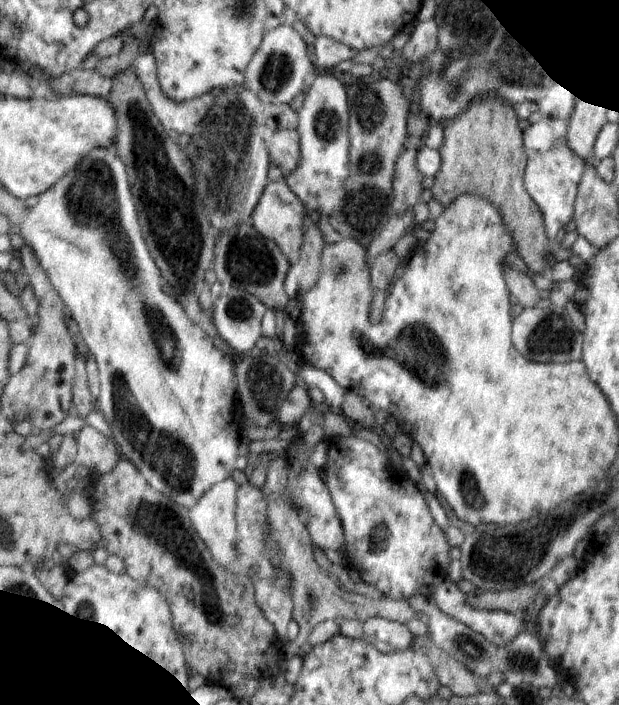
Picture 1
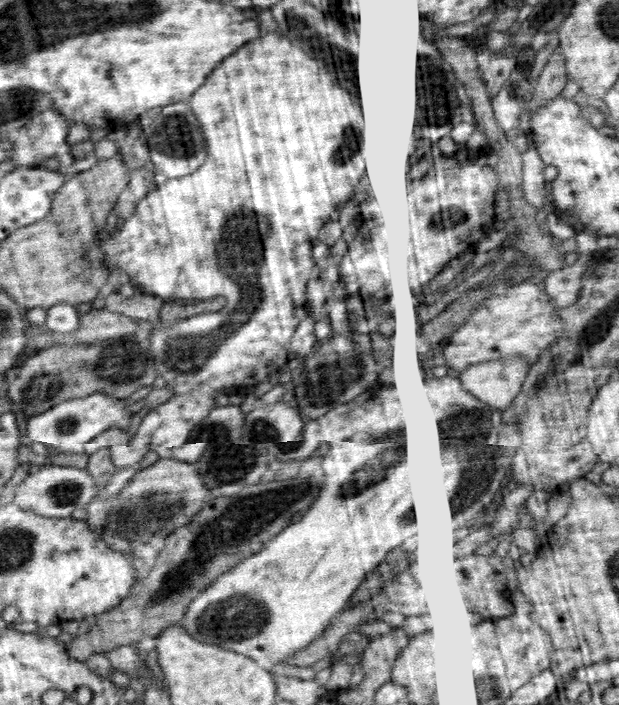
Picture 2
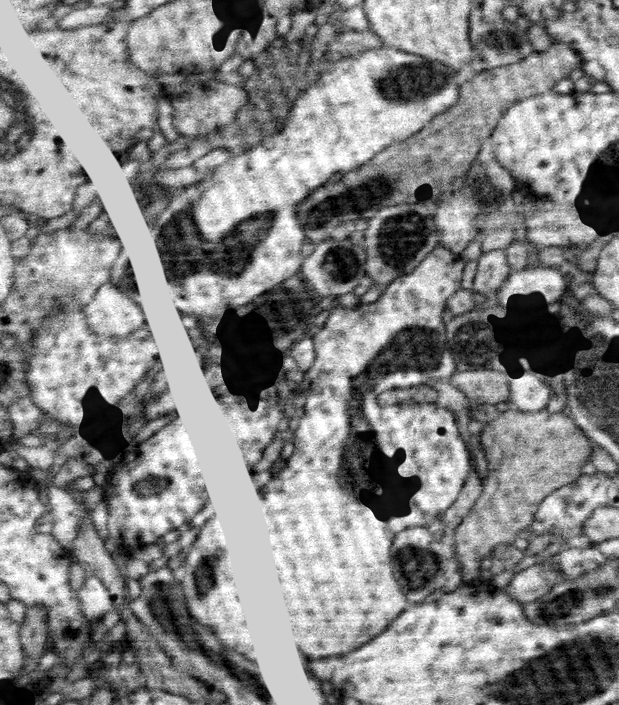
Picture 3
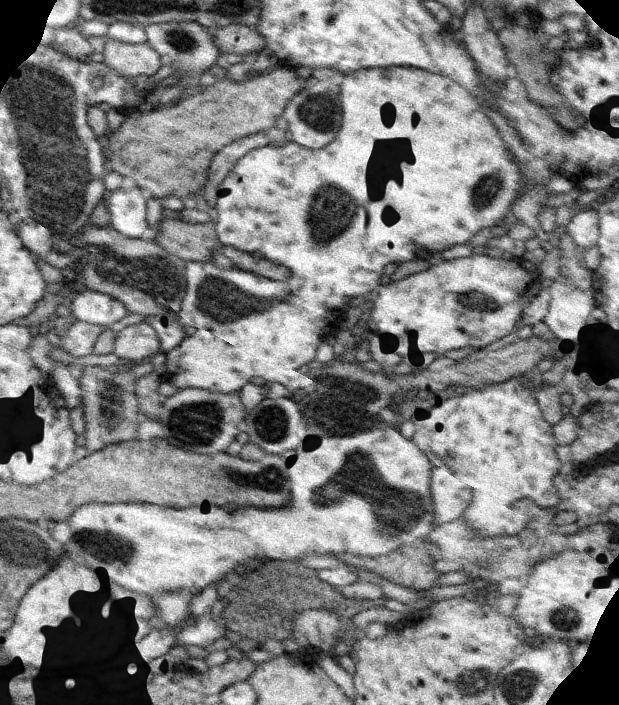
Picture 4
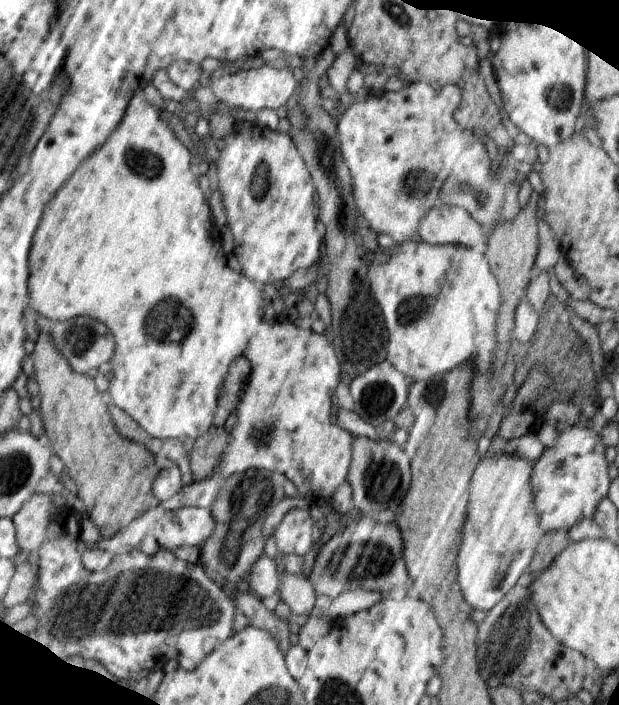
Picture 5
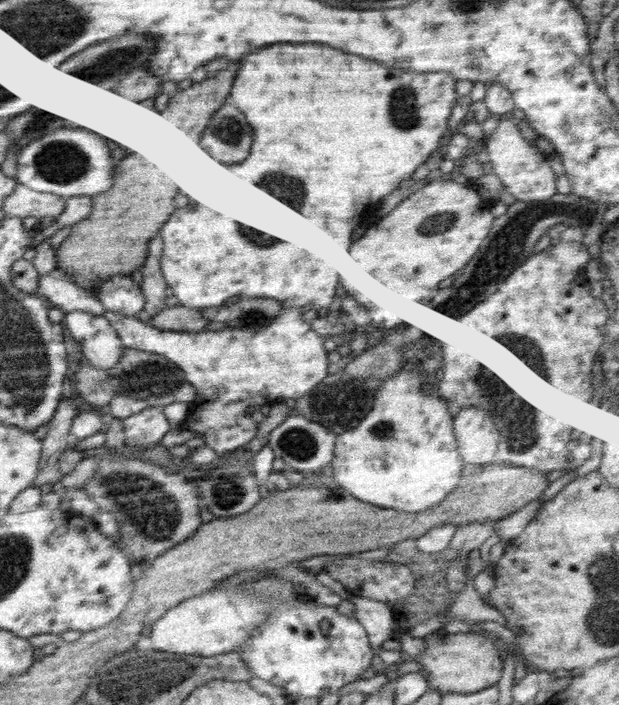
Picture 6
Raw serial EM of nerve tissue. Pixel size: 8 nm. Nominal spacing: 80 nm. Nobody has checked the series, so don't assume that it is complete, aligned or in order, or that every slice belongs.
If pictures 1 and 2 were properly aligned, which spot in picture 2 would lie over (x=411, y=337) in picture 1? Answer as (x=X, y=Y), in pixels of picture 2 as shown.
(x=226, y=265)

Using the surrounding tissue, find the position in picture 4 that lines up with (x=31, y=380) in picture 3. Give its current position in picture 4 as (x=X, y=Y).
(x=537, y=452)

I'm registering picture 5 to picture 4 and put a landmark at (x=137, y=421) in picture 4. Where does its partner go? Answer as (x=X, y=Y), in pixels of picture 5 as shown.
(x=378, y=533)

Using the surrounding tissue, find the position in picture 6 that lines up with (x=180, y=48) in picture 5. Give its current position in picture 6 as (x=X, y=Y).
(x=521, y=83)

